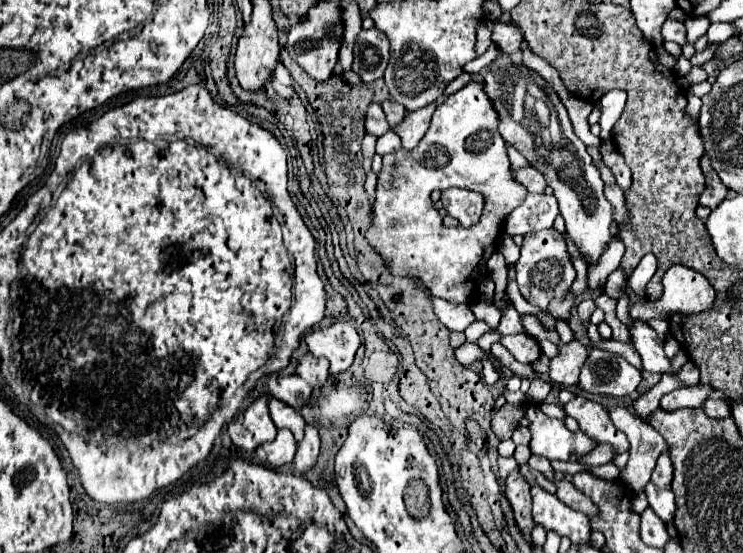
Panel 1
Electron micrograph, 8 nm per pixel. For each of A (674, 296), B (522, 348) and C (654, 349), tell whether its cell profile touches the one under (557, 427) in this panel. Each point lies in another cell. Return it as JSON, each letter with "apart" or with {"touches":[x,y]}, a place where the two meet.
{"A":"apart","B":"apart","C":"apart"}

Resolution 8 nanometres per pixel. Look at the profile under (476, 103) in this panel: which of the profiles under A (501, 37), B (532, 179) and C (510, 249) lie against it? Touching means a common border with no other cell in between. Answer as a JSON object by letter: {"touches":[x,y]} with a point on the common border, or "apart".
{"A":"apart","B":{"touches":[518,181]},"C":{"touches":[498,240]}}

